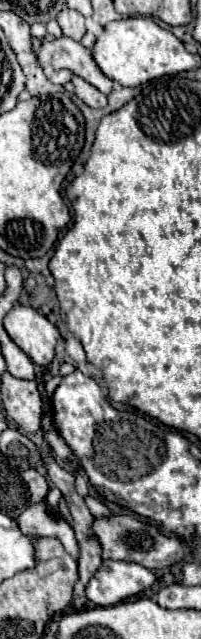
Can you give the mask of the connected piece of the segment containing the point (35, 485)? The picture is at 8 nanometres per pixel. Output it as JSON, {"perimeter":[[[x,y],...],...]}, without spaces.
{"perimeter":[[[26,470],[26,472],[20,472],[20,476],[24,478],[24,482],[28,484],[28,490],[30,490],[30,496],[32,496],[32,502],[42,502],[48,494],[48,482],[42,474],[38,474],[36,470]]]}

